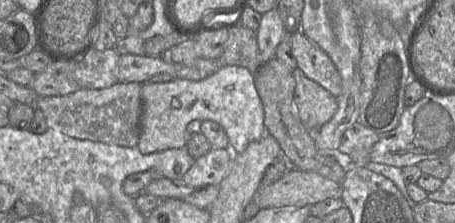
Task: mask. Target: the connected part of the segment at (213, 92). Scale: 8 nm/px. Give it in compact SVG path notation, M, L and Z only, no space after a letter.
M224 66L200 81L173 79L165 83L142 83L141 99L140 136L136 147L143 155L186 146L185 130L193 120L212 120L221 125L233 154L243 152L250 143L260 140L266 134L264 108L255 86L255 77L246 67Z

